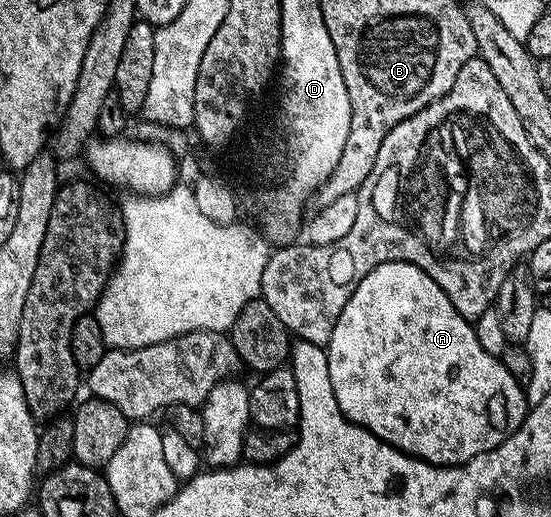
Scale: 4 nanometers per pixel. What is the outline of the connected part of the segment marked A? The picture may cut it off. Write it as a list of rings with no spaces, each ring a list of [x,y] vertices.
[[[383,263],[374,268],[354,289],[350,301],[346,301],[346,309],[342,309],[342,317],[334,325],[334,333],[330,337],[328,346],[328,360],[330,361],[330,385],[334,389],[334,397],[338,397],[338,409],[351,423],[357,423],[359,427],[365,427],[374,437],[386,441],[390,446],[399,451],[405,451],[415,459],[424,459],[428,463],[436,463],[439,467],[455,467],[469,463],[474,457],[478,457],[487,451],[494,451],[506,437],[510,437],[522,425],[525,415],[530,410],[530,404],[526,398],[525,388],[506,369],[506,365],[497,356],[486,353],[482,344],[478,342],[475,326],[442,293],[438,281],[424,272],[423,267],[417,263]]]

